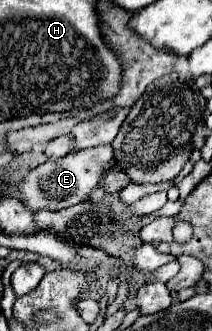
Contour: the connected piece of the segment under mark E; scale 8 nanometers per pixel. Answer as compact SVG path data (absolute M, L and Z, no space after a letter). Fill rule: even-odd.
M100 145L100 147L76 151L72 155L66 155L66 157L60 157L60 159L54 159L36 167L34 171L26 175L26 179L20 185L24 205L32 211L36 209L58 211L58 209L66 209L70 205L82 203L92 193L92 189L98 187L110 159L112 159L112 147Z

